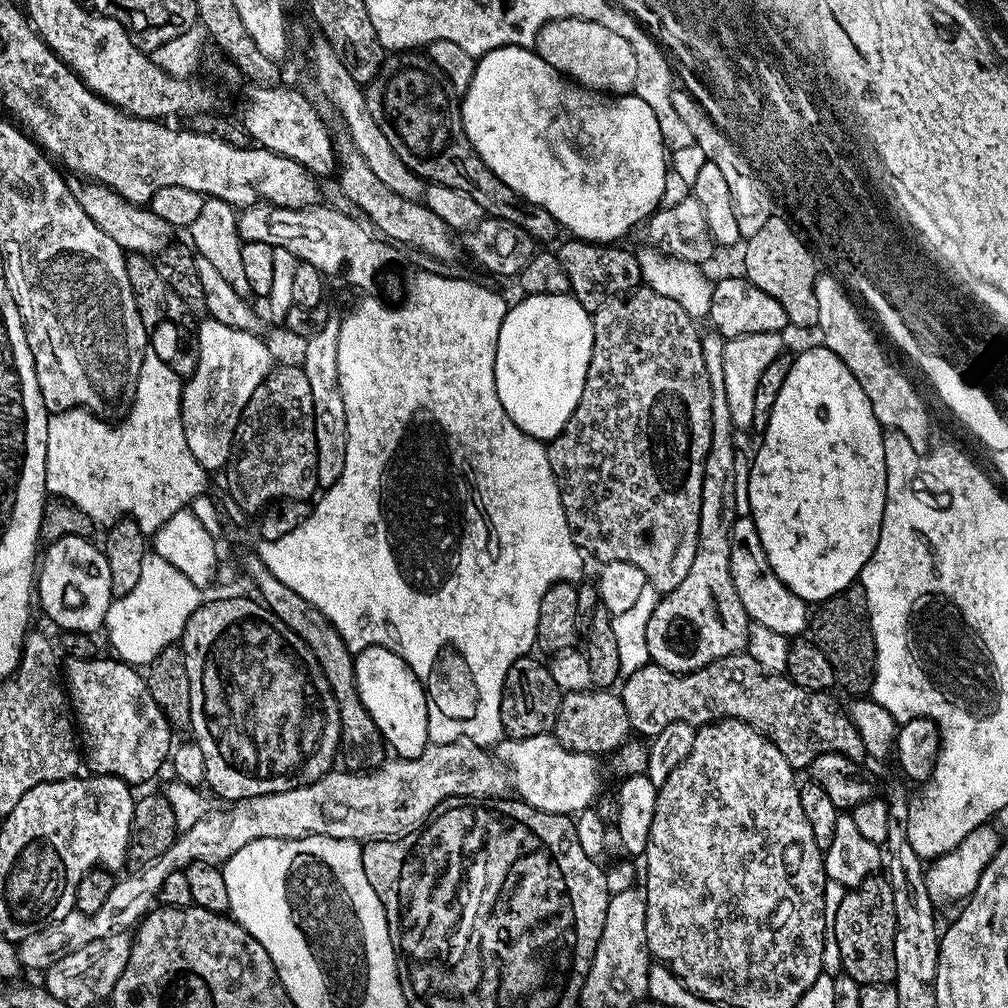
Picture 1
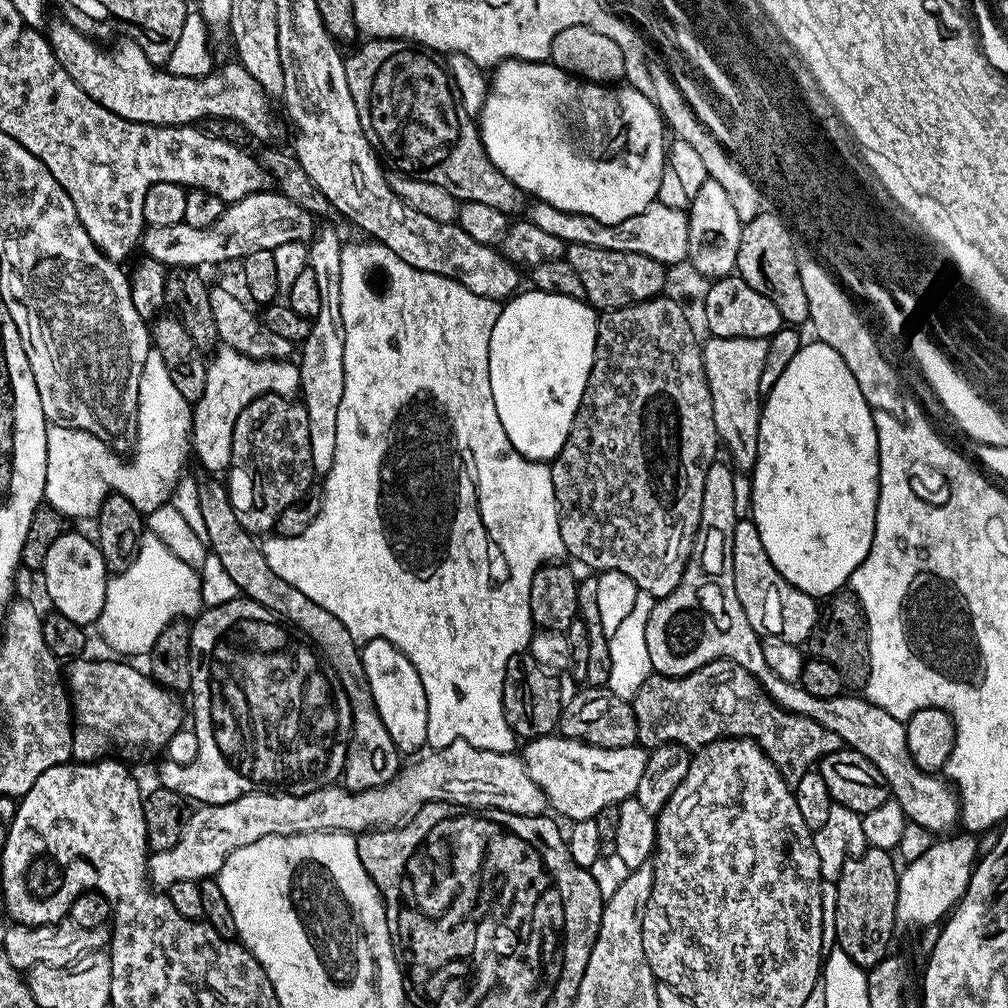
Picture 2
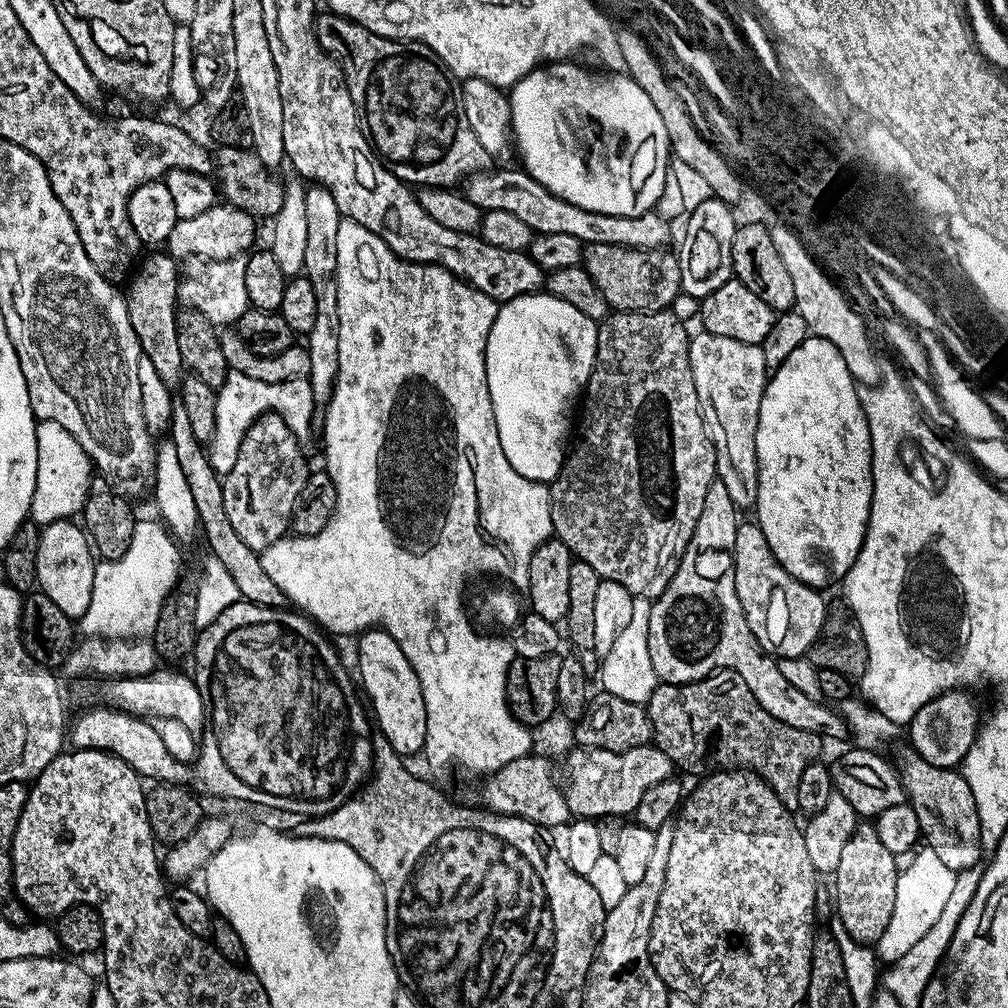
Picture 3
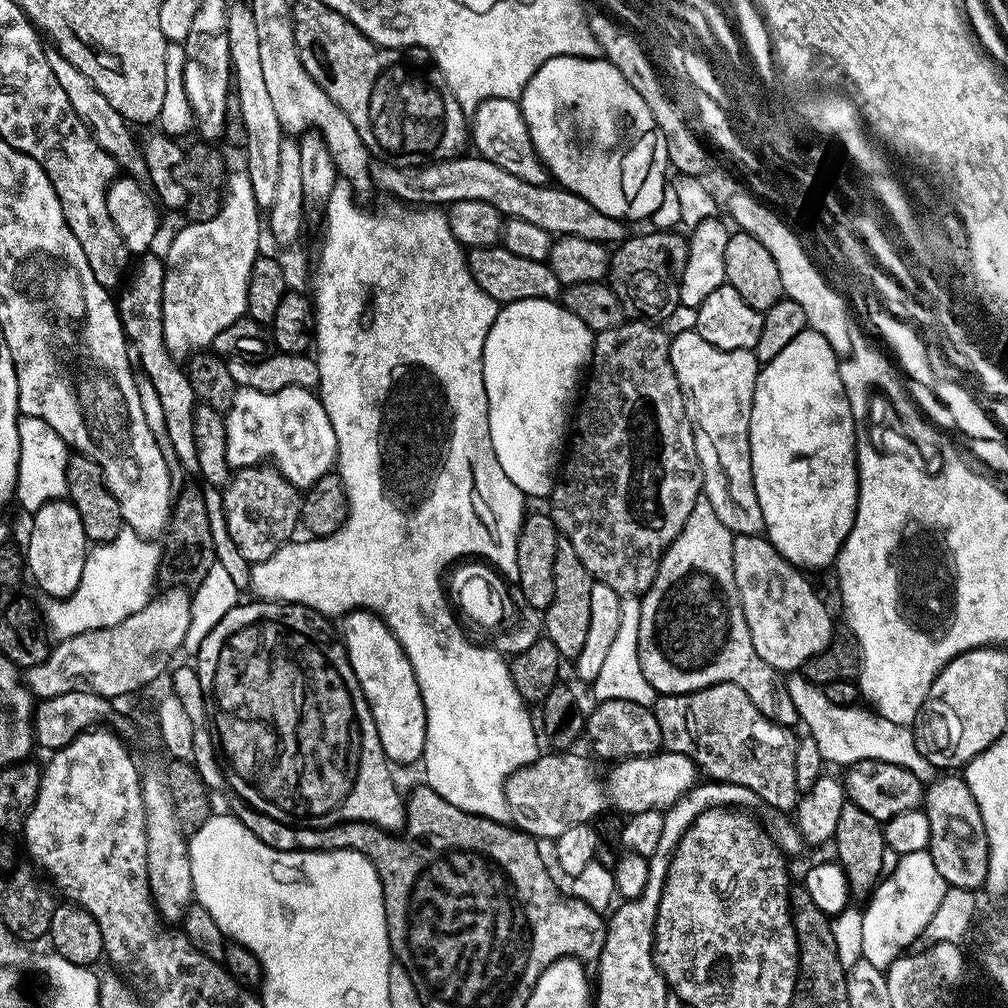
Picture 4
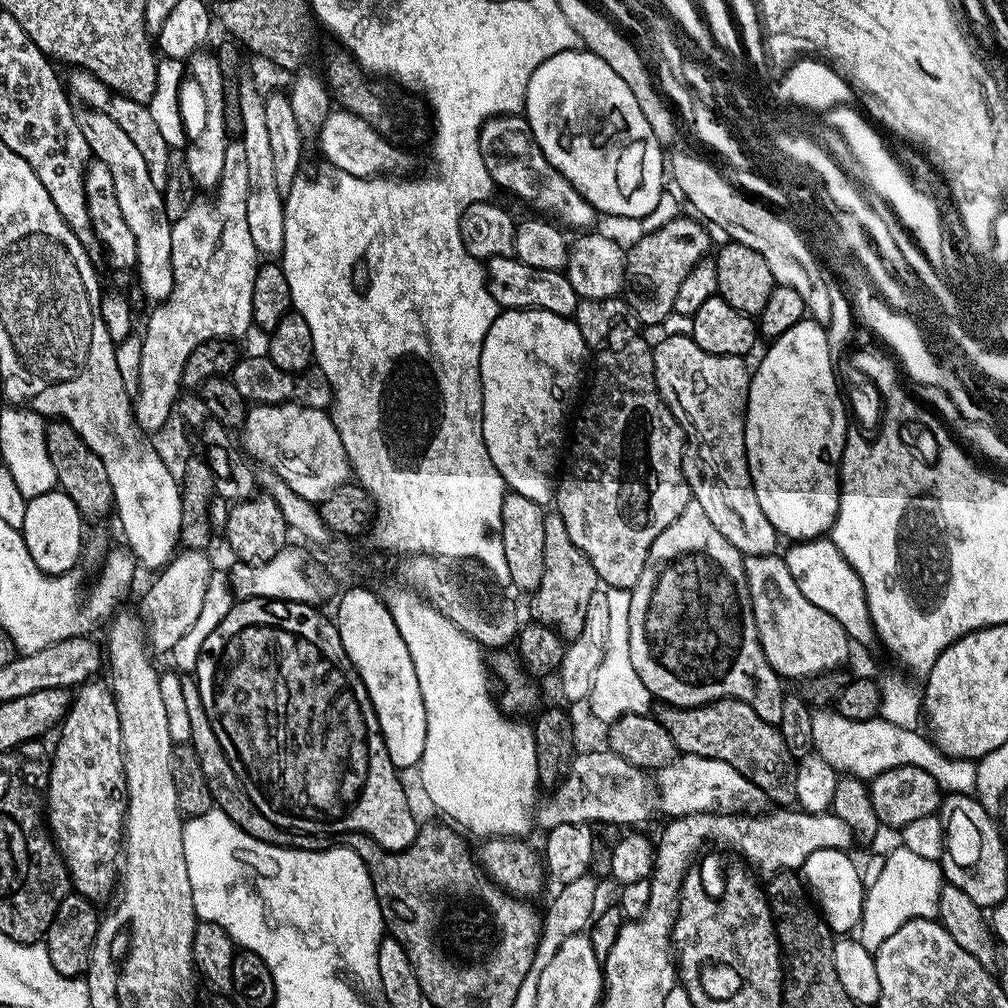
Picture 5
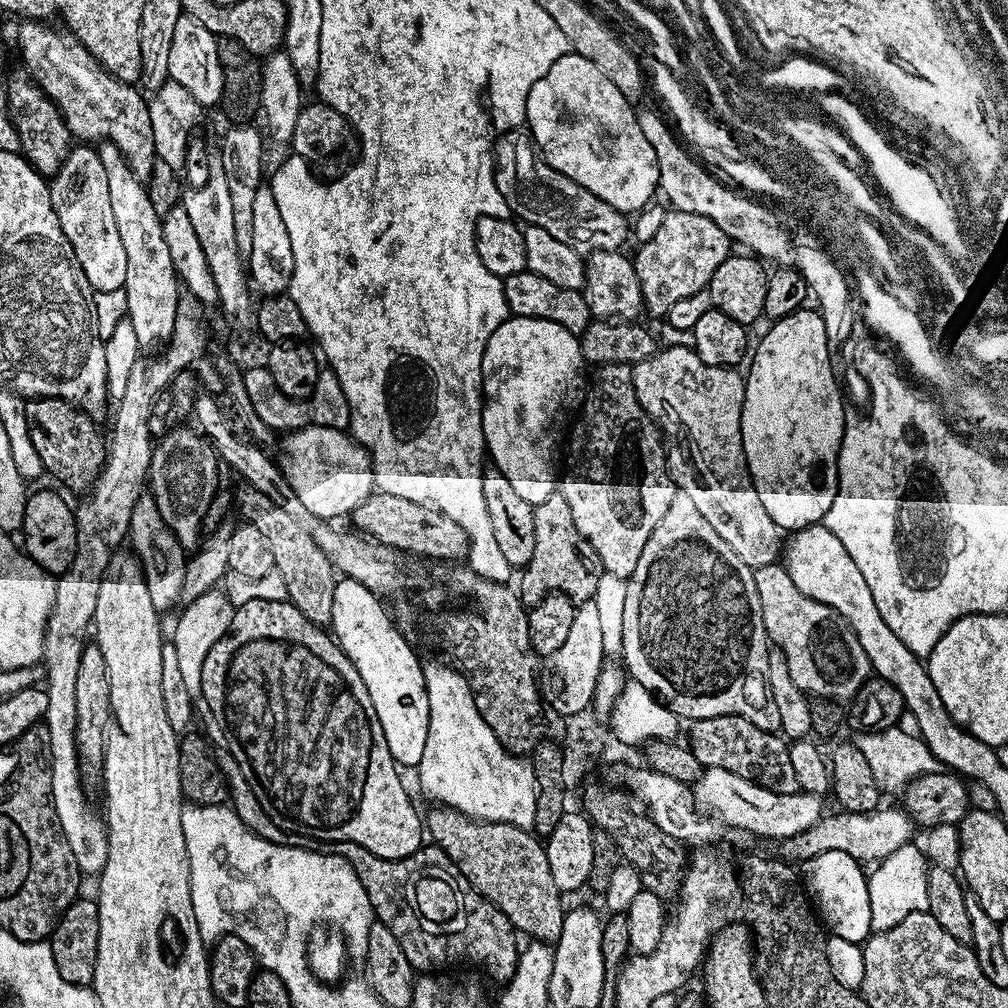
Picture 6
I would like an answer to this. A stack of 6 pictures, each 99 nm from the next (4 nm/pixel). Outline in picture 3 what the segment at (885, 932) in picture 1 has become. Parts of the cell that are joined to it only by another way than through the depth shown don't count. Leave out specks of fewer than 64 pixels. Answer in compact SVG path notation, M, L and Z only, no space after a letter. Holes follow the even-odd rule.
M860 822L846 846L842 849L842 858L838 861L834 873L836 879L835 919L842 922L850 938L859 944L875 945L882 936L882 930L890 924L890 914L894 912L894 894L896 893L896 855L878 838L875 823Z

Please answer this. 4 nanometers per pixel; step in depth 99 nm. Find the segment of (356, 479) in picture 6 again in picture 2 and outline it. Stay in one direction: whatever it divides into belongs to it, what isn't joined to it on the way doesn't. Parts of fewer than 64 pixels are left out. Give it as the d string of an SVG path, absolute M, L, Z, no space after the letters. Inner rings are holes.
M223 346L211 353L206 370L206 390L202 390L202 398L194 401L190 441L195 459L197 456L201 466L208 471L205 473L227 473L232 463L234 422L238 422L238 414L242 414L242 410L250 406L254 398L268 392L295 397L300 392L299 367L288 360L255 360Z

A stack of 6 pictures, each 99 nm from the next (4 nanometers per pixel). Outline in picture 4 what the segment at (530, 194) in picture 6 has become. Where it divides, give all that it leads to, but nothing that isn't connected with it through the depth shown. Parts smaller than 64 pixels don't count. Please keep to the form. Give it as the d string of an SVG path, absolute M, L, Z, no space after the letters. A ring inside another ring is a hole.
M490 98L483 100L470 116L470 140L475 151L485 156L494 166L502 166L514 178L522 178L522 182L531 184L548 184L550 173L536 153L534 142L530 138L530 130L524 121L519 103L506 98Z

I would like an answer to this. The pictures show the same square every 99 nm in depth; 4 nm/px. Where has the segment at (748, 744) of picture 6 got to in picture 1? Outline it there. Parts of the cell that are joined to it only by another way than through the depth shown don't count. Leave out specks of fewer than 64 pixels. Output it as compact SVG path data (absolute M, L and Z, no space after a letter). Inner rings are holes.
M746 654L724 656L697 672L683 674L649 662L623 677L618 695L622 706L626 706L632 732L644 738L657 736L672 722L703 726L713 720L741 720L774 742L794 770L807 769L818 754L833 752L857 762L866 756L864 743L851 718L843 711L832 709L828 692L807 692L787 675L775 676L762 670Z

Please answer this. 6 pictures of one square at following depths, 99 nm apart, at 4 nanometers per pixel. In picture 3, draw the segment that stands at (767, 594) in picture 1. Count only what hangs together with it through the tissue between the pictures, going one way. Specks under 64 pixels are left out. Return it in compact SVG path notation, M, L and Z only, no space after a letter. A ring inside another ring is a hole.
M737 523L734 534L732 565L738 602L742 602L746 622L765 652L776 658L804 656L822 630L826 603L817 589L794 578L782 567L778 558L774 558L774 550L770 550L770 542L766 542L759 523L751 523Z

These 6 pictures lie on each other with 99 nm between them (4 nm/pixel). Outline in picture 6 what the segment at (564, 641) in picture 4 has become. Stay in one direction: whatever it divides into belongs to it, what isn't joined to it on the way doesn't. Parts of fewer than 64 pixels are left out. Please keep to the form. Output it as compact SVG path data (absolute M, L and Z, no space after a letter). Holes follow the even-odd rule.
M558 490L546 498L546 502L534 507L534 554L530 562L519 573L520 588L518 595L520 601L526 606L542 602L552 592L560 592L569 596L574 602L583 602L593 599L595 591L598 590L598 580L602 573L600 559L578 534L578 526L574 526L574 518L570 514L570 506L566 498Z

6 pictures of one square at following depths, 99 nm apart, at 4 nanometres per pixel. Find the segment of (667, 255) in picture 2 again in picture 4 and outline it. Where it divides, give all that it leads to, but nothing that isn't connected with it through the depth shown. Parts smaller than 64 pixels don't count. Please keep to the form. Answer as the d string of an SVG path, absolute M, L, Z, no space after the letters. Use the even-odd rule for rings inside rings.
M461 154L452 160L433 160L430 164L397 168L383 166L375 169L374 180L386 191L404 200L408 206L450 206L454 202L490 202L494 210L498 210L505 218L522 219L533 226L542 226L542 230L551 232L553 237L573 236L574 238L590 238L590 242L598 242L605 246L615 245L625 239L625 221L615 220L610 214L602 214L586 198L569 192L567 188L549 186L548 184L531 184L522 182L522 178L514 178L502 170L502 166L494 166L479 154Z

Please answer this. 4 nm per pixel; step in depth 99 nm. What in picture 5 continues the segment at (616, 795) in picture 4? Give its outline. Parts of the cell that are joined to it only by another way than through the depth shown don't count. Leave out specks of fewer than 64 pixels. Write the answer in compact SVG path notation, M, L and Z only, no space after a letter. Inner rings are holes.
M685 756L659 769L654 776L654 791L658 797L658 808L668 818L679 818L710 812L713 814L760 814L765 811L766 797L754 782L750 782L734 766L714 758Z

